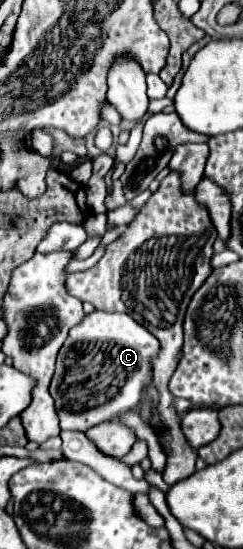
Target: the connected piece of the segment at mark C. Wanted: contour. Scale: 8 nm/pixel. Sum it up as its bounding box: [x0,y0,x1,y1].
[50,310,158,430]

